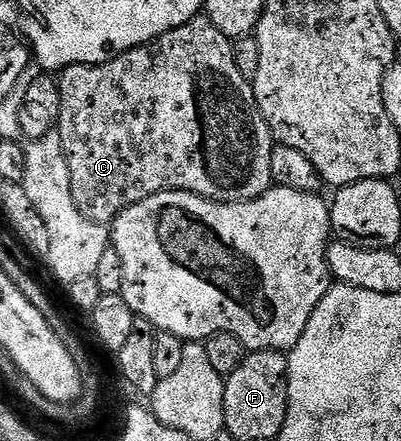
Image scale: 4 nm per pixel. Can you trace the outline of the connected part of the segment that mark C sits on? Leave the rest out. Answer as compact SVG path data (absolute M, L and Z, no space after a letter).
M208 16L192 18L187 24L159 36L145 46L136 46L123 56L98 66L66 66L59 74L61 92L61 118L59 131L62 146L65 149L67 168L71 172L71 196L87 220L102 224L112 224L121 213L143 200L163 192L187 192L212 202L246 202L263 196L274 185L271 172L272 150L275 145L273 133L269 130L267 120L263 120L261 110L257 107L253 83L239 72L233 55L234 43Z

